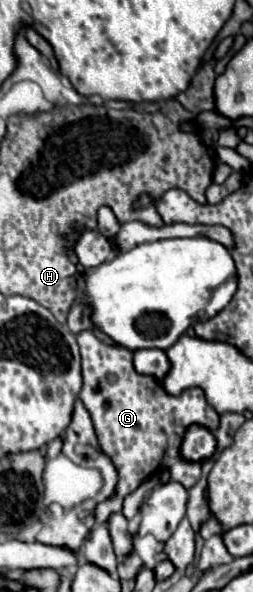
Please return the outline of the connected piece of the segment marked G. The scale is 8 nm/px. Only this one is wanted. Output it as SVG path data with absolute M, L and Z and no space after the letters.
M91 330L77 334L77 344L83 374L79 398L93 420L99 450L111 458L119 476L115 494L95 506L95 520L103 522L111 512L121 512L123 498L159 470L169 470L173 482L191 490L201 476L201 462L181 458L179 448L183 444L183 436L193 424L211 432L219 428L219 414L205 402L203 392L199 392L199 388L191 388L181 396L169 396L157 378L135 372L131 350L123 346L107 346Z

